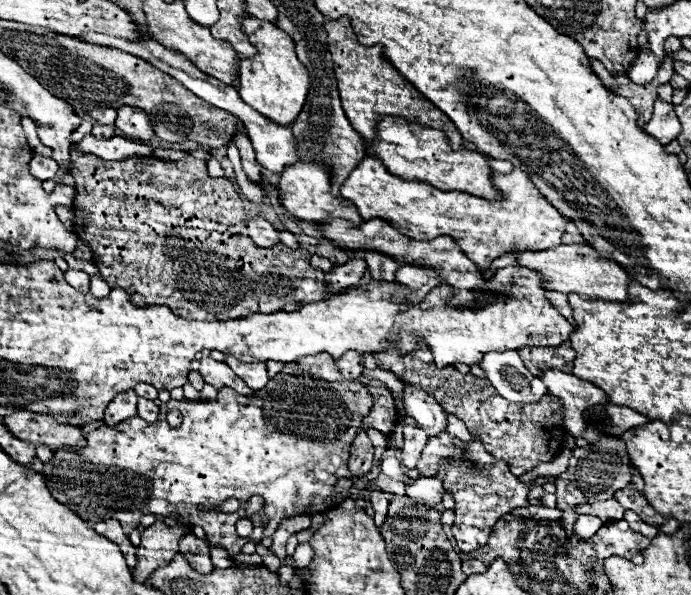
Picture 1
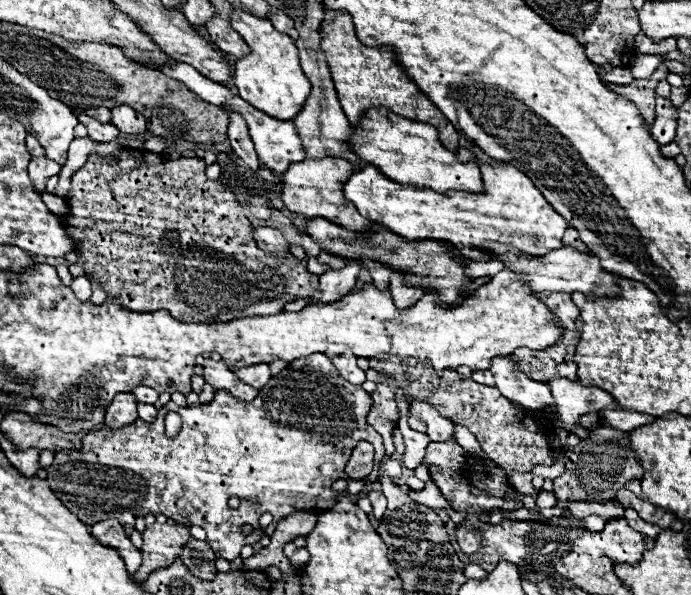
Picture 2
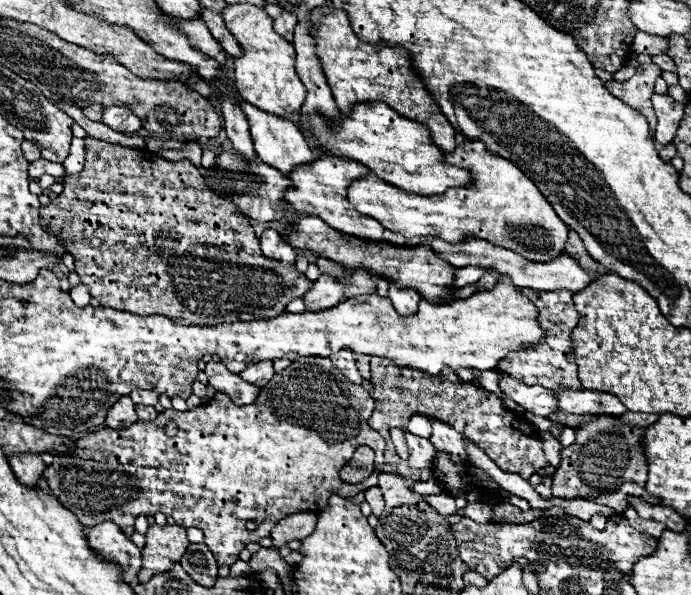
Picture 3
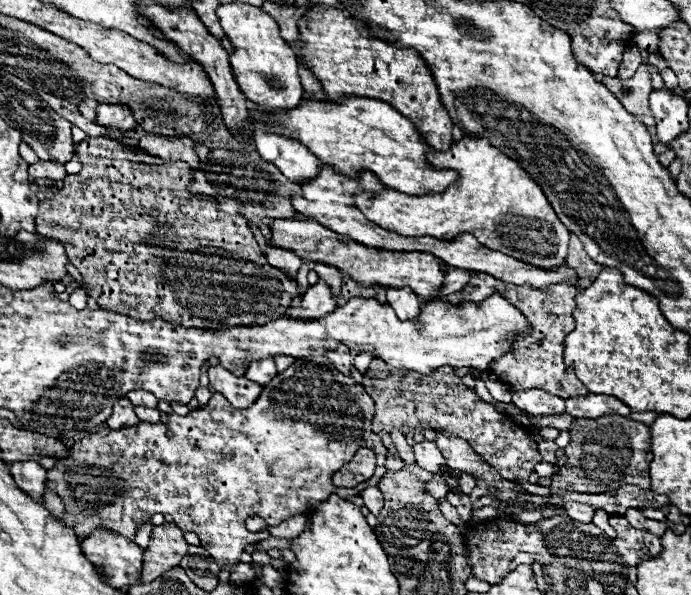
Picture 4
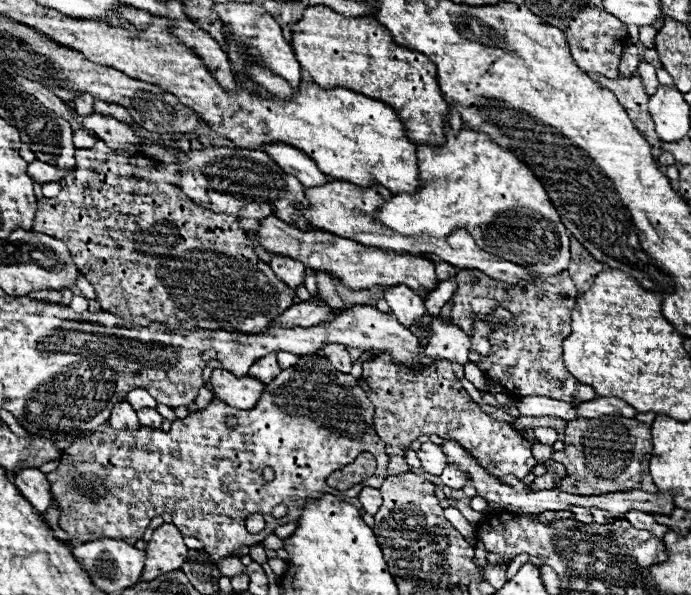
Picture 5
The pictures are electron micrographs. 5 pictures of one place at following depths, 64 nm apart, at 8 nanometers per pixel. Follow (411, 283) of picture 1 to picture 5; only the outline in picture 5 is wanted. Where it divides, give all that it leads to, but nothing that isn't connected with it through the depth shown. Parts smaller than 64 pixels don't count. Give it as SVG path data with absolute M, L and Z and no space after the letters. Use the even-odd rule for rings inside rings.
M392 286L384 292L384 298L404 326L416 324L426 314L424 300L408 286Z

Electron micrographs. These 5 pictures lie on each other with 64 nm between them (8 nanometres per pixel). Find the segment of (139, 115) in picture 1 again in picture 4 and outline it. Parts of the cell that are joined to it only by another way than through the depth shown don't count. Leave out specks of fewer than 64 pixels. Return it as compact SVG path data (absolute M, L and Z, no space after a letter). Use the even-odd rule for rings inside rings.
M100 104L98 106L98 118L96 122L106 126L106 128L118 128L120 132L130 132L134 130L138 124L132 118L132 112L126 106L112 106L112 104Z

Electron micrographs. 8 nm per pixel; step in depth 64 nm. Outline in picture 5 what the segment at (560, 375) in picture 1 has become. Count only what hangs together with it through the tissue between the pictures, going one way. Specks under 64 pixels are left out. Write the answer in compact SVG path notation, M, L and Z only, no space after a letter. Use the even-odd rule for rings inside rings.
M600 396L600 398L588 400L588 402L576 404L574 408L576 408L578 416L606 416L606 414L620 414L626 418L636 416L636 410L630 404L624 404L624 400L612 400L612 396L610 398Z

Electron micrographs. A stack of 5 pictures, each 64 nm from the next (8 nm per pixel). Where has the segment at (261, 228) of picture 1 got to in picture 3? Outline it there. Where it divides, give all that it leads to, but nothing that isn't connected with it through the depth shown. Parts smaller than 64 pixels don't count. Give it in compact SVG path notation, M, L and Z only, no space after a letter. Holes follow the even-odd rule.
M268 228L260 236L260 248L268 258L276 258L276 260L286 262L286 264L294 264L296 262L296 250L290 244L286 244L284 238L272 228Z

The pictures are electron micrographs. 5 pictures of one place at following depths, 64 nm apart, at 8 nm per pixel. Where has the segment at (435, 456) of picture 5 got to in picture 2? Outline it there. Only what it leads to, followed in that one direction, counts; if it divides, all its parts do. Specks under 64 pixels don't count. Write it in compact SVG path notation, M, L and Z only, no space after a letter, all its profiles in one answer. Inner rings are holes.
M402 396L398 398L398 406L400 406L398 428L400 428L400 432L402 432L402 436L404 436L404 444L406 444L406 452L404 452L404 462L402 462L402 464L404 464L406 468L414 470L414 468L418 468L418 466L422 464L424 454L426 454L426 446L428 446L430 438L428 438L428 434L416 432L416 430L412 430L412 428L408 426L408 422L406 422L408 408L406 408L406 400L404 400Z

